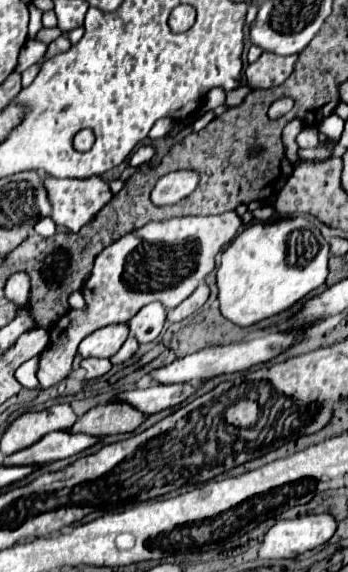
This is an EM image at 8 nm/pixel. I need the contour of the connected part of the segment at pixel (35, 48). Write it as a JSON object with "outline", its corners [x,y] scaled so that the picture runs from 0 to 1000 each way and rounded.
{"outline":[[[80,70],[80,73],[69,77],[69,87],[57,87],[57,101],[52,101],[46,122],[69,126],[80,115],[121,108],[126,91],[132,91],[132,77],[121,77],[121,73],[109,73],[109,70]]]}

